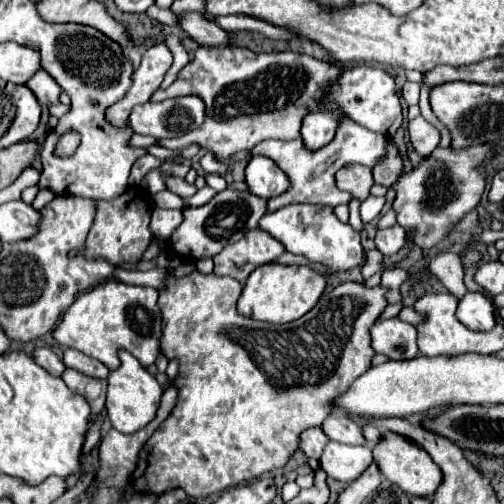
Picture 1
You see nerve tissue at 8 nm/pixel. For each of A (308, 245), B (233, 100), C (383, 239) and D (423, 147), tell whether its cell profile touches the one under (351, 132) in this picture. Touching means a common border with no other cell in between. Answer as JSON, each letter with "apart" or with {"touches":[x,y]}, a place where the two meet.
{"A":{"touches":[302,203]},"B":{"touches":[259,143]},"C":"apart","D":"apart"}

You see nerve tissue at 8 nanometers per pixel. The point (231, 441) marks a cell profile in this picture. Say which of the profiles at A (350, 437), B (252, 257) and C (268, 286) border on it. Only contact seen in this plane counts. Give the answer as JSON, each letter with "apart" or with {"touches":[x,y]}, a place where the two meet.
{"A":{"touches":[325,418]},"B":{"touches":[228,276]},"C":{"touches":[268,321]}}

